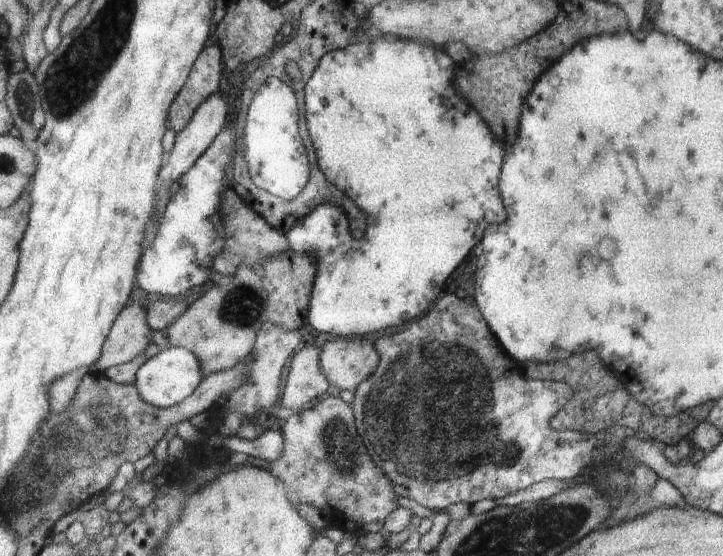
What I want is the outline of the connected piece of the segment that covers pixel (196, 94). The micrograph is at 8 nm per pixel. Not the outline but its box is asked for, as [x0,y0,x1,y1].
[168,42,220,132]

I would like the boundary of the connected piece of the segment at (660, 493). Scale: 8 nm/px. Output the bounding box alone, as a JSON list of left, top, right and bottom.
[630,478,687,517]

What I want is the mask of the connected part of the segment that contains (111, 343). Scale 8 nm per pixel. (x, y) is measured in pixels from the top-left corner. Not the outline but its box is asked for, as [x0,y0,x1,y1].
[88,303,152,373]

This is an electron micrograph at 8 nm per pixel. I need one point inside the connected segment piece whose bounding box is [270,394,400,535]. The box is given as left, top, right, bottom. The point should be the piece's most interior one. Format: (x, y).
(326, 464)

